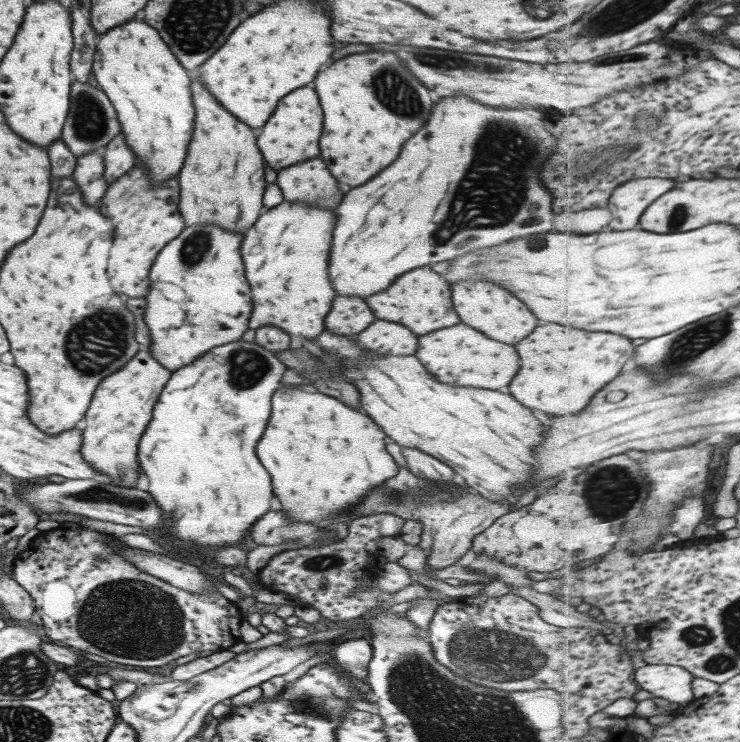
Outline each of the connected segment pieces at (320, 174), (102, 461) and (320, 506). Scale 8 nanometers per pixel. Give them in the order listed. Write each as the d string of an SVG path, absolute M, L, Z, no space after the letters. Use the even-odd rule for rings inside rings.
M311 158L279 170L277 186L283 192L283 200L309 202L309 206L323 206L325 210L327 206L333 208L343 196L321 158Z
M147 345L140 346L139 352L119 370L99 381L80 423L85 462L105 474L110 485L129 488L135 486L141 472L135 458L137 442L152 418L154 404L171 373L152 357Z
M278 387L272 394L270 416L261 442L257 441L255 454L269 473L272 494L281 502L281 511L289 518L310 523L315 518L335 518L335 514L341 514L349 510L349 506L356 505L373 487L395 476L398 466L385 451L386 434L371 418L361 413L315 389Z

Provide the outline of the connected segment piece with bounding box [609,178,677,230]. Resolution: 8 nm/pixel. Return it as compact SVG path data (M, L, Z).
M637 178L621 184L610 196L609 210L613 214L611 230L631 230L639 224L645 210L677 184L663 178Z

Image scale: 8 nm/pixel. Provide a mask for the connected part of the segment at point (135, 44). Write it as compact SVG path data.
M140 15L112 26L96 38L90 71L115 109L131 154L143 158L139 165L146 168L150 183L175 176L193 126L189 72L179 64L158 30L141 20Z

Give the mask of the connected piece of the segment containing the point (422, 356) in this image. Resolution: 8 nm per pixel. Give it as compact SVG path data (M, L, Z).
M465 324L439 328L433 334L418 336L414 355L419 362L423 362L422 365L427 372L431 372L435 376L435 380L439 380L439 382L487 388L487 390L499 390L501 386L507 386L519 368L517 352L513 346L495 342Z

